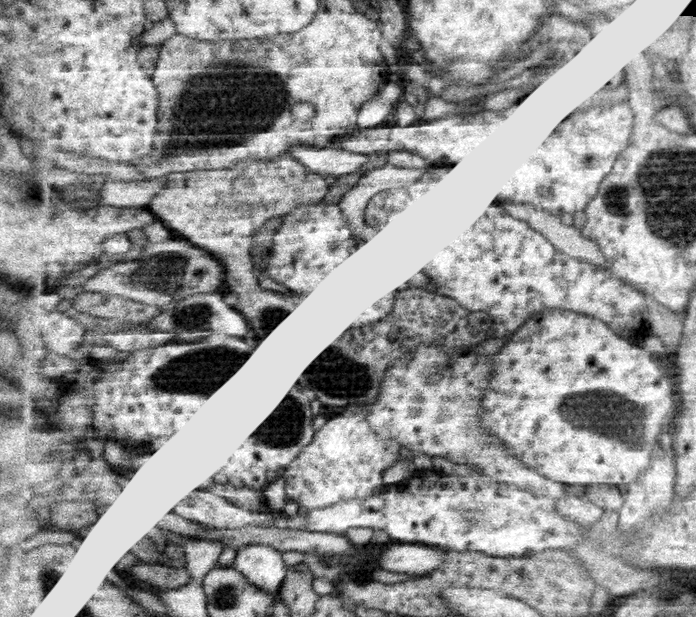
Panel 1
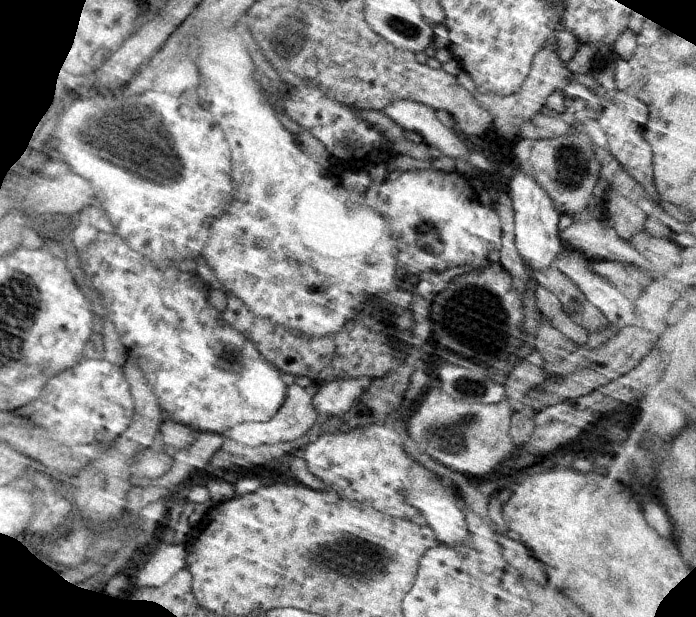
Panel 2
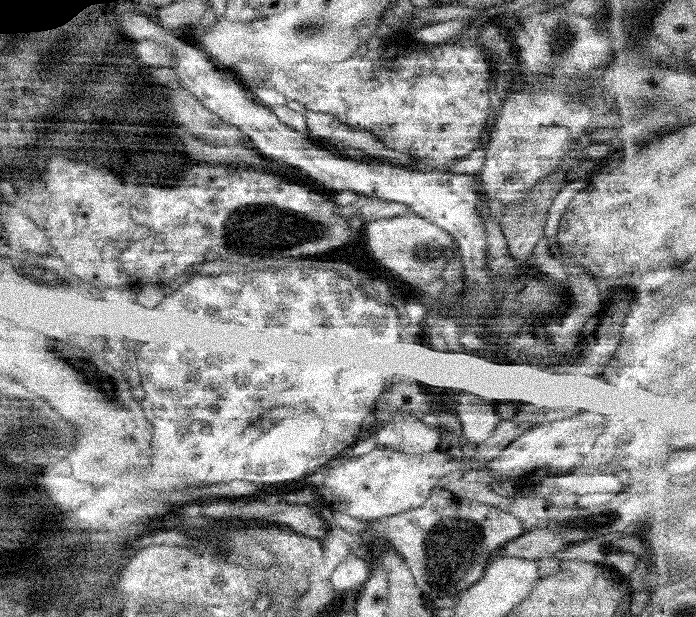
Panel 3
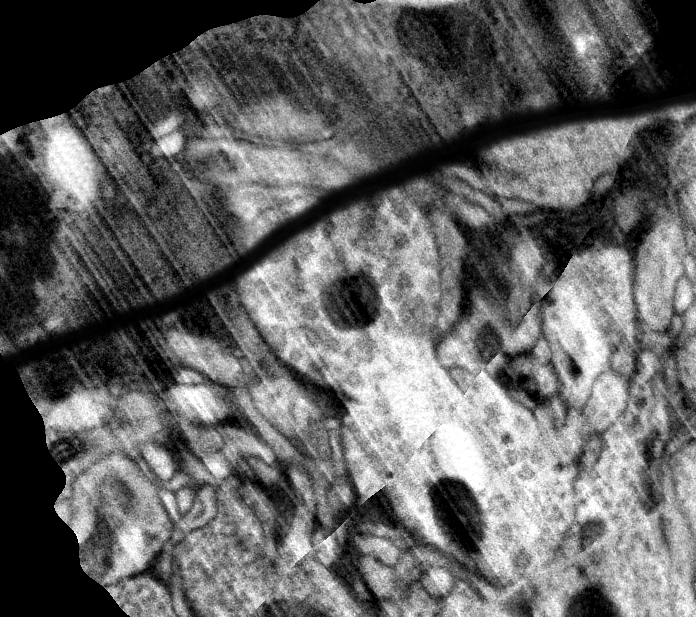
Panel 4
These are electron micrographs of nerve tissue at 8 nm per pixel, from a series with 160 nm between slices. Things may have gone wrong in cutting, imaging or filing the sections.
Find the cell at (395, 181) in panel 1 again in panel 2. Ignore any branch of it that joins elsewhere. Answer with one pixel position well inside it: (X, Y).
(294, 416)

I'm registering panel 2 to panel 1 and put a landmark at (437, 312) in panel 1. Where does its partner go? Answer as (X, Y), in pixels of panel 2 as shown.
(273, 333)

